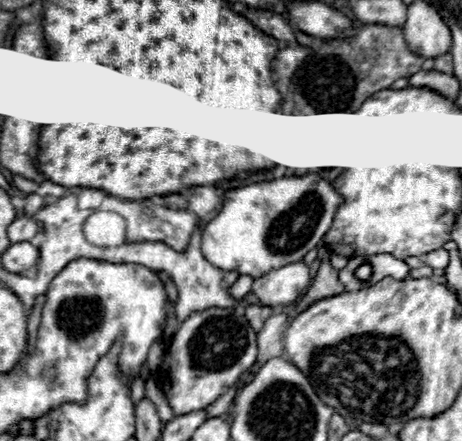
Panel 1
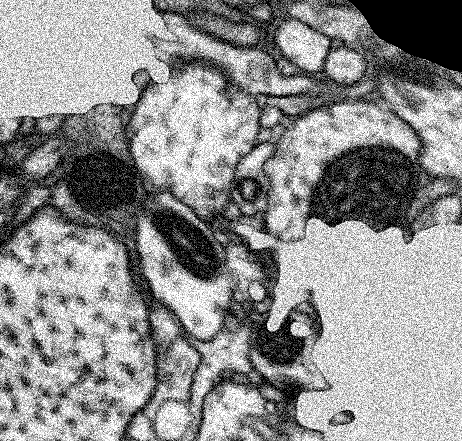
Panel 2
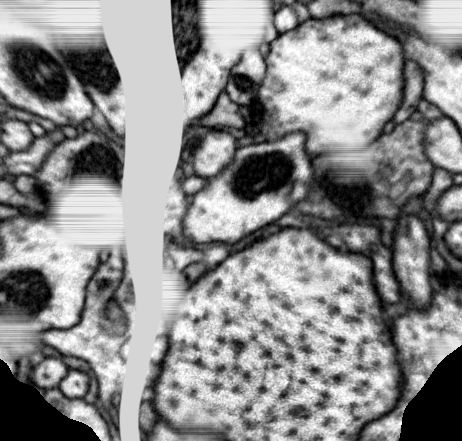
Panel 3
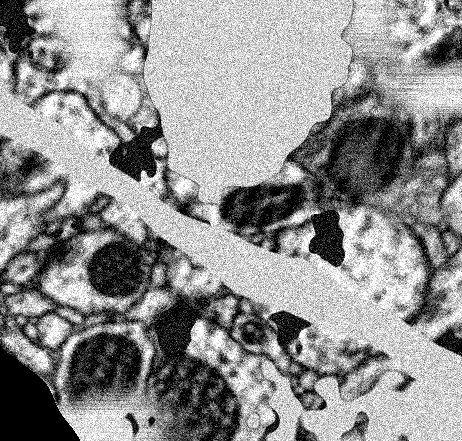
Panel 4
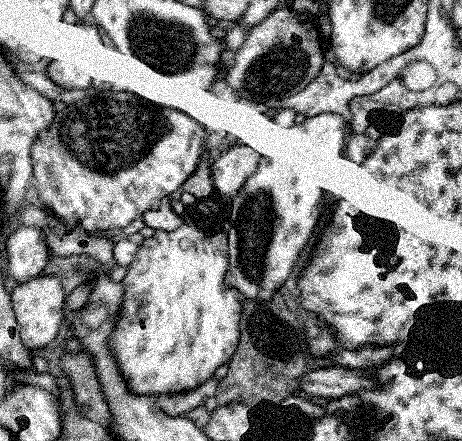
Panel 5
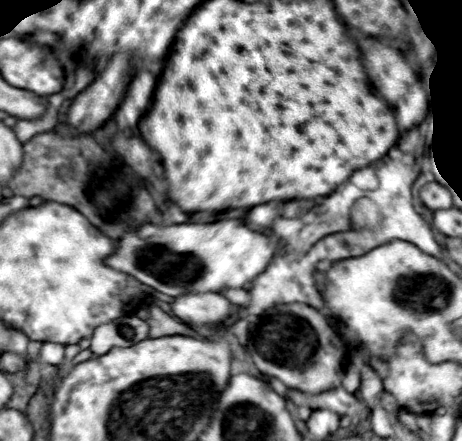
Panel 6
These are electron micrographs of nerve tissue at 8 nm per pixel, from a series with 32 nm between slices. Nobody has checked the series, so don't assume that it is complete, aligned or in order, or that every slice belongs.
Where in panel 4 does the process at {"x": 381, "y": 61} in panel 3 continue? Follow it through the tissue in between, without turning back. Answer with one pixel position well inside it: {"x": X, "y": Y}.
{"x": 360, "y": 270}

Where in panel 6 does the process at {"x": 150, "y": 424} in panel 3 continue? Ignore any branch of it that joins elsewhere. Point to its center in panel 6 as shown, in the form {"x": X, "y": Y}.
{"x": 406, "y": 143}

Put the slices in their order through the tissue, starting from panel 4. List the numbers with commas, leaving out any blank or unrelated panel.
4, 2, 1, 5, 6, 3

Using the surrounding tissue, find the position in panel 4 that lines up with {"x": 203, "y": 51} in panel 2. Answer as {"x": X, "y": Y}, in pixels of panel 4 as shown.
{"x": 436, "y": 319}

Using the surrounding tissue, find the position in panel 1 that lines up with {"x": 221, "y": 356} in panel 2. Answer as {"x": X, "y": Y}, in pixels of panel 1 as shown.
{"x": 188, "y": 278}

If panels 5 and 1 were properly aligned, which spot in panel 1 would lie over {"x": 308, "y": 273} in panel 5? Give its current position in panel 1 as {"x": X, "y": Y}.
{"x": 260, "y": 163}

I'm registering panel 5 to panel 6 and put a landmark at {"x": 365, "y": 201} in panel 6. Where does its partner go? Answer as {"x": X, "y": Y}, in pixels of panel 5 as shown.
{"x": 429, "y": 83}

